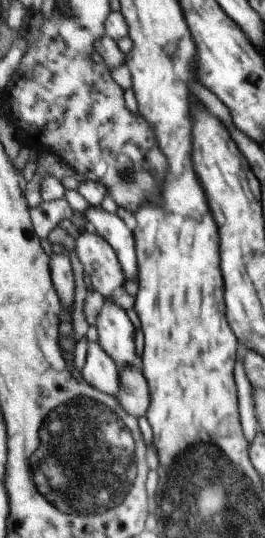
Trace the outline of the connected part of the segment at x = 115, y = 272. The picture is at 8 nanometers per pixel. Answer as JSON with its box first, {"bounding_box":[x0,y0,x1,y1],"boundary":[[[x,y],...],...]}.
{"bounding_box":[75,230,127,299],"boundary":[[[80,230],[75,239],[75,253],[95,289],[107,299],[127,282],[116,250],[98,232]]]}

